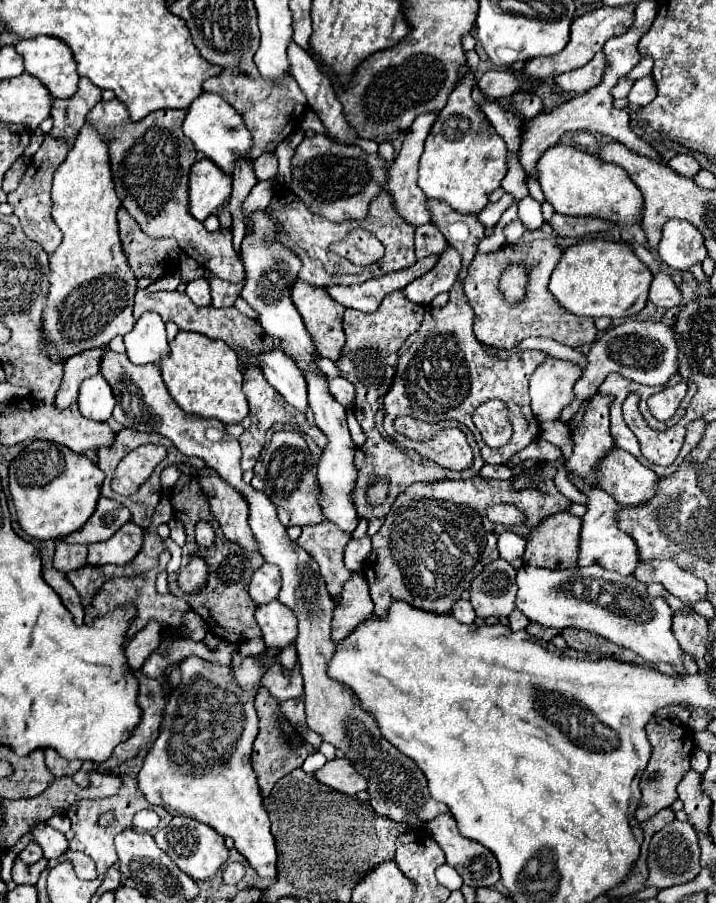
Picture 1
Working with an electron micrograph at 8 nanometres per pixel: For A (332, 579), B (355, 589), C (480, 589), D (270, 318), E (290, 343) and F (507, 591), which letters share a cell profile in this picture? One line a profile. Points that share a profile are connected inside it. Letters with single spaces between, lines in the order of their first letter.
A
B
C F
D E

